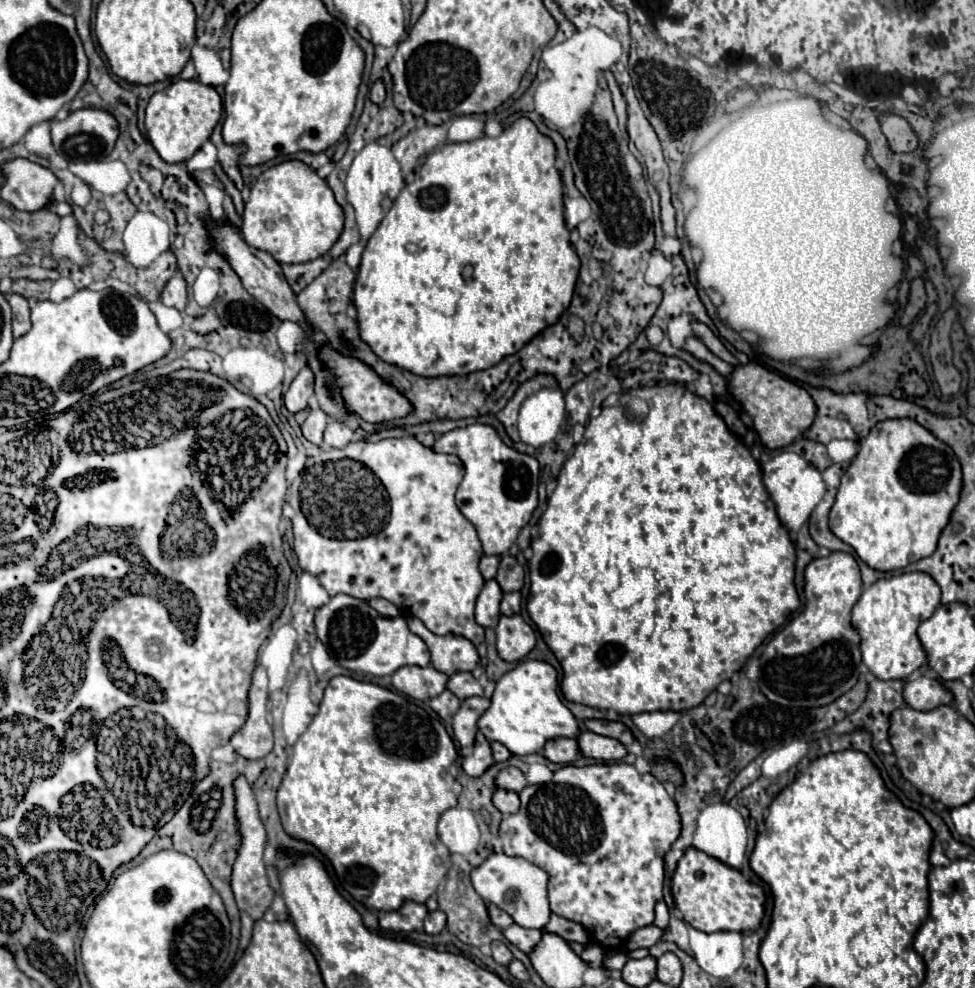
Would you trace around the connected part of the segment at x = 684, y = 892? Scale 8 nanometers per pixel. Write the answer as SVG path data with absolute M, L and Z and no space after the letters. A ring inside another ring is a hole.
M687 848L677 862L671 890L683 920L701 932L757 930L765 912L765 892L759 886L747 882L739 870L727 868L727 864L699 852L697 848Z

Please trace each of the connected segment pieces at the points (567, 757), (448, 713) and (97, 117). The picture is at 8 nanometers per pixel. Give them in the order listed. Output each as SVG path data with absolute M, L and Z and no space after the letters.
M551 738L543 746L543 756L555 764L569 764L579 756L577 740L573 740L573 738Z
M443 690L439 696L435 696L435 698L429 700L431 710L435 710L441 718L451 718L457 712L459 704L461 704L459 698L451 690Z
M81 108L71 112L65 120L51 120L51 138L53 148L67 162L85 162L85 160L101 160L105 158L119 136L115 118L109 112L99 108Z

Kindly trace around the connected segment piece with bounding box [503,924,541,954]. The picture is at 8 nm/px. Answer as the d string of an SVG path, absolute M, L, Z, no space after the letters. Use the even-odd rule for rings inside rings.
M511 924L509 928L503 930L503 936L515 944L519 950L523 950L525 954L539 942L541 930L529 930L529 928L521 928L519 924Z

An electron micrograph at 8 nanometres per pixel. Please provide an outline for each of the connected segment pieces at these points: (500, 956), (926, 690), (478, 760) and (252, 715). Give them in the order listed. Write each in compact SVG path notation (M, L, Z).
M491 942L491 950L493 950L493 960L497 964L501 964L501 966L507 966L511 962L511 958L513 958L509 948L505 944L501 944L501 942Z
M913 676L903 686L905 702L915 710L931 710L939 704L951 704L951 694L939 680L929 676Z
M477 732L475 736L475 744L473 744L473 752L469 756L463 758L463 772L469 776L481 776L489 766L493 764L491 760L491 748L489 748L489 740Z
M259 664L253 670L249 688L249 718L231 738L231 746L243 758L257 760L273 750L273 728L267 722L267 698L267 670Z

